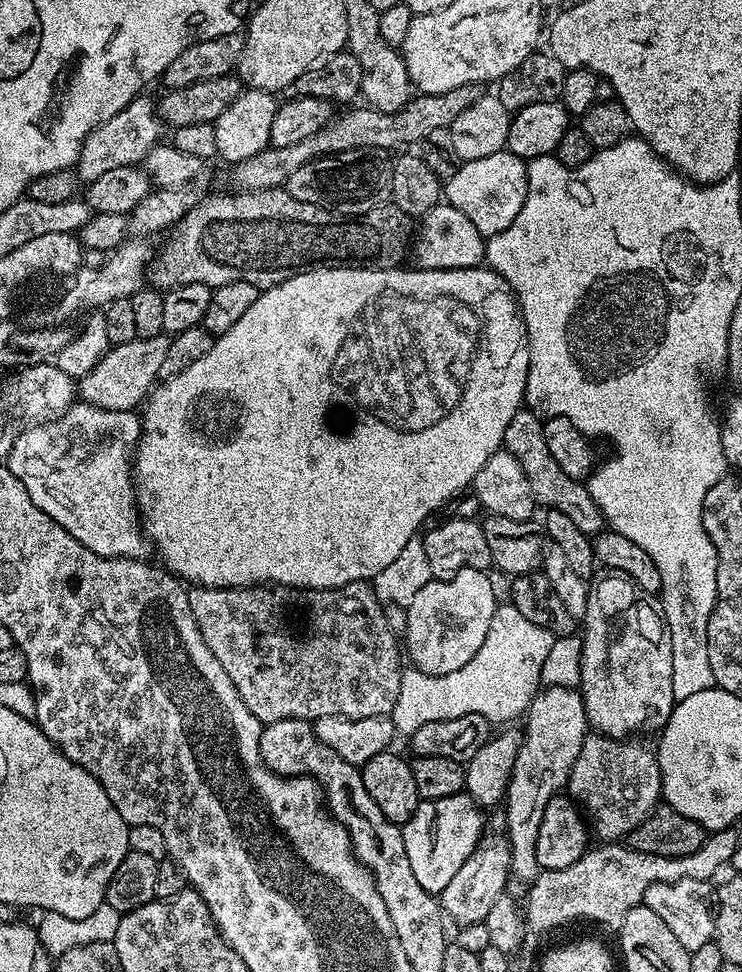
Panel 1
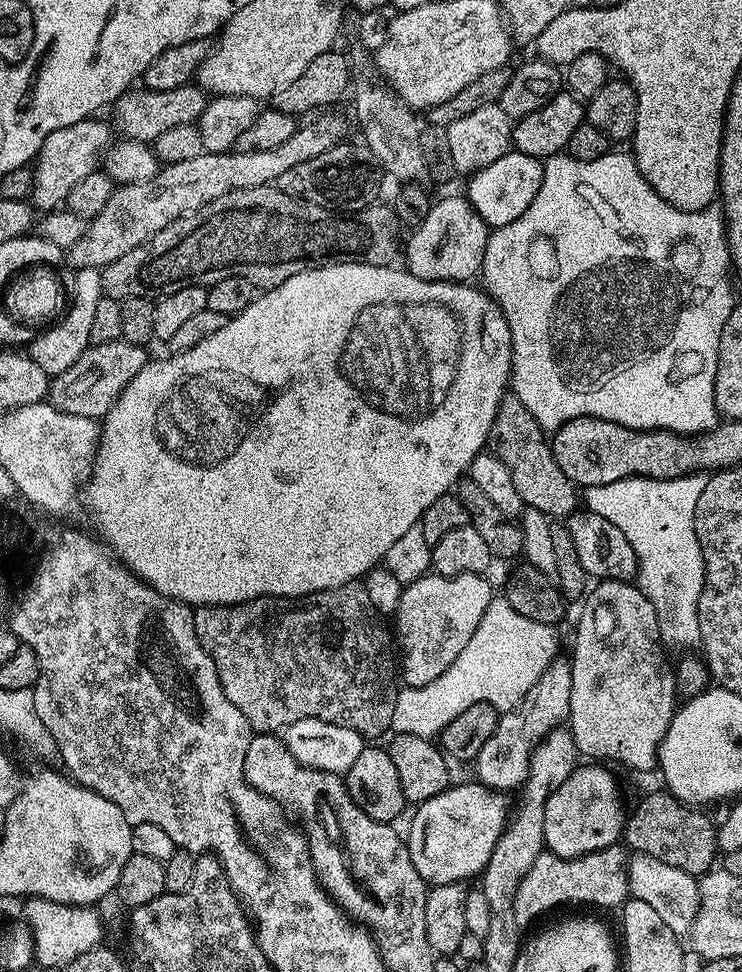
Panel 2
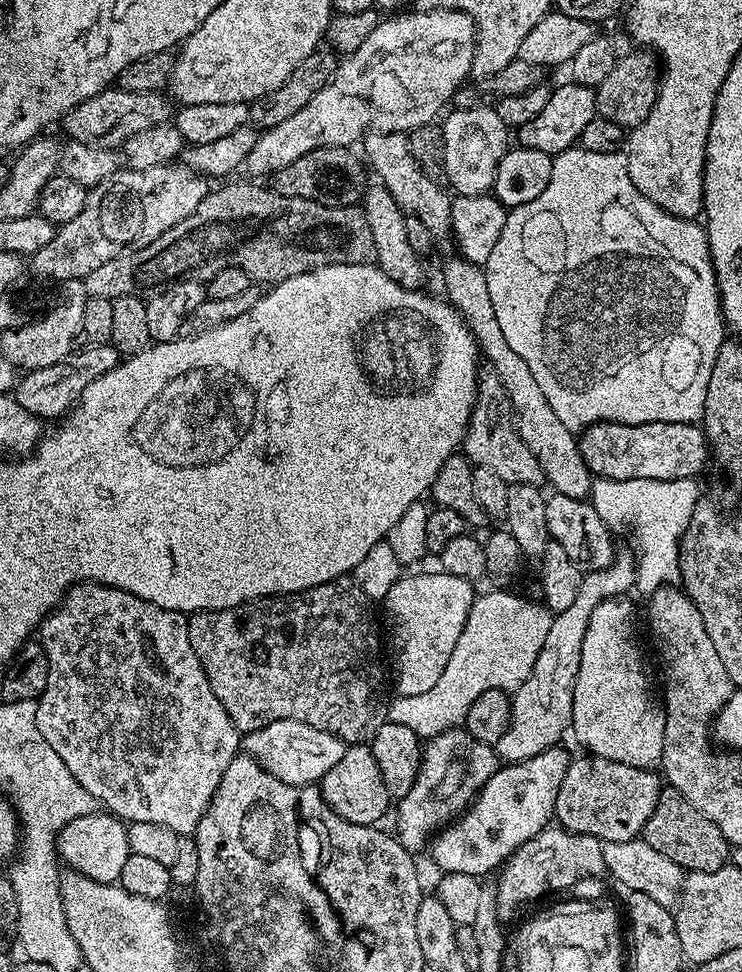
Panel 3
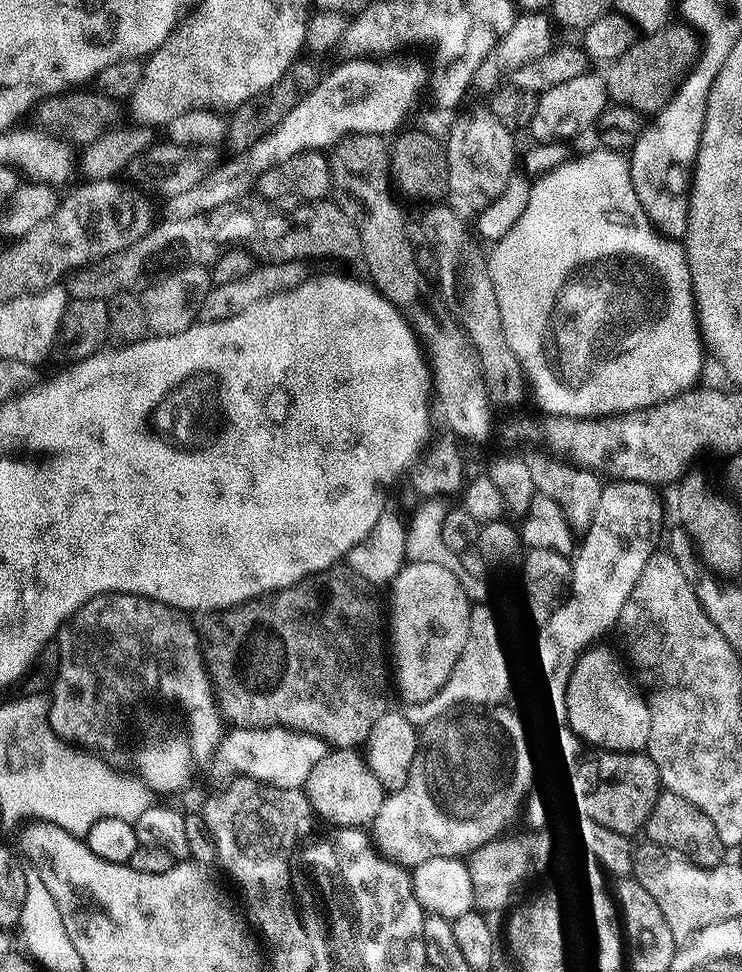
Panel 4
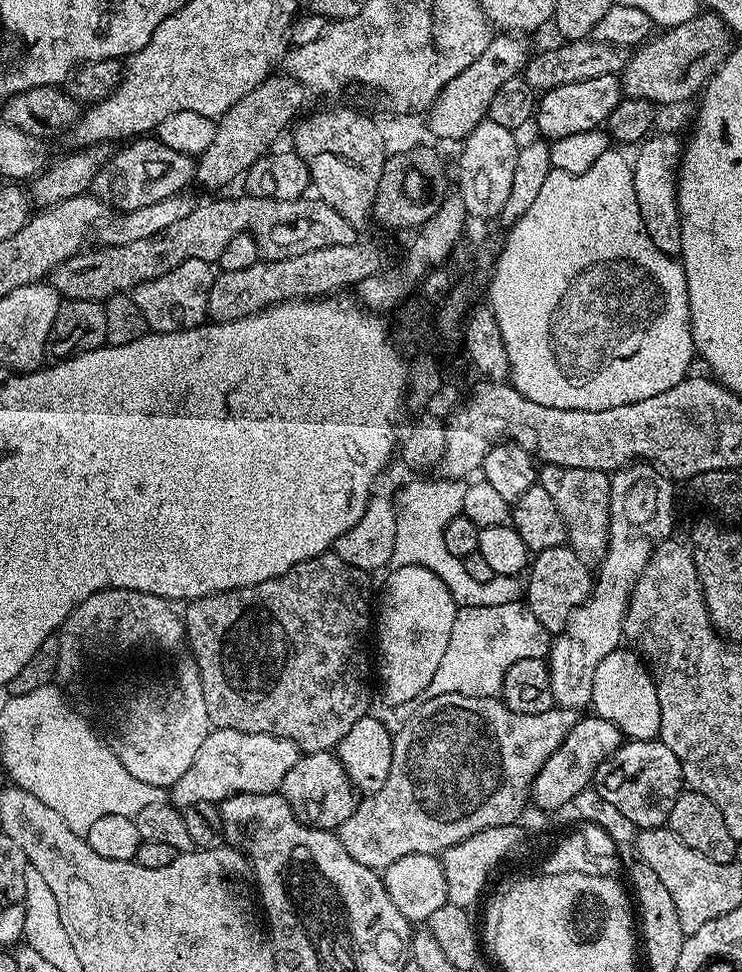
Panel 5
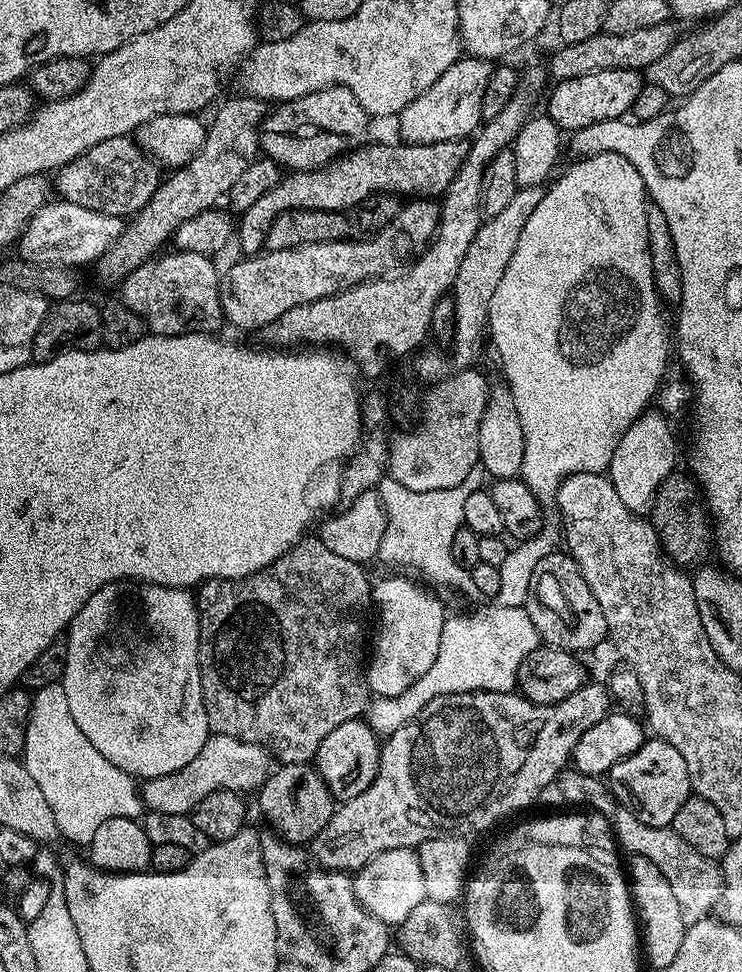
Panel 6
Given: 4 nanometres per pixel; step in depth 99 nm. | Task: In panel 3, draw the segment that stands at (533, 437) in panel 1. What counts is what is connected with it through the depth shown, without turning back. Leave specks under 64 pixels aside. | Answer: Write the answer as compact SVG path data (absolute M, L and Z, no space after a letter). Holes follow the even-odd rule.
M495 375L483 377L476 393L476 403L472 405L472 416L468 419L468 428L464 432L462 452L470 465L485 468L507 484L539 485L544 480L542 466L528 446L516 435L516 425L506 411L504 389L500 387Z

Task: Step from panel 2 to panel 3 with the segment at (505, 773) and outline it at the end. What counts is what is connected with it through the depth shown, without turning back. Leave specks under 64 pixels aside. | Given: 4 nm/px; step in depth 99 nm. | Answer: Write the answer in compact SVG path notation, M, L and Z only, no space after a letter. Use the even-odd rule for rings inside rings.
M621 551L610 566L597 572L589 571L580 581L578 598L574 598L574 603L567 610L553 615L546 642L542 642L542 650L534 662L532 672L511 697L508 728L494 745L494 751L501 761L517 764L526 758L534 758L534 754L542 754L542 750L557 747L564 731L569 731L574 682L578 678L582 638L586 638L590 614L594 614L594 606L603 600L623 597L628 591L631 593L636 583L636 562L633 553L628 552Z

